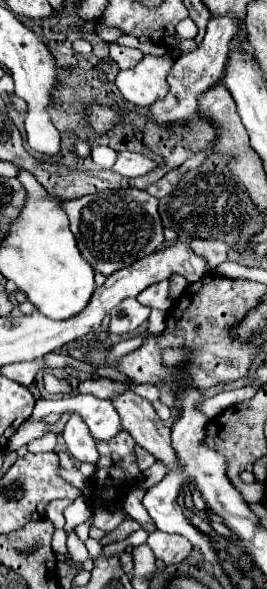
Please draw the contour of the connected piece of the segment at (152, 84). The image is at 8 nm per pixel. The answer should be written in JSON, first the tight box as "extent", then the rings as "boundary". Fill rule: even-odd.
{"extent":[114,54,174,108],"boundary":[[[174,54],[144,56],[134,68],[120,70],[114,84],[118,86],[126,102],[140,108],[150,108],[170,90],[166,78],[170,74],[170,68],[174,66],[174,60]]]}

